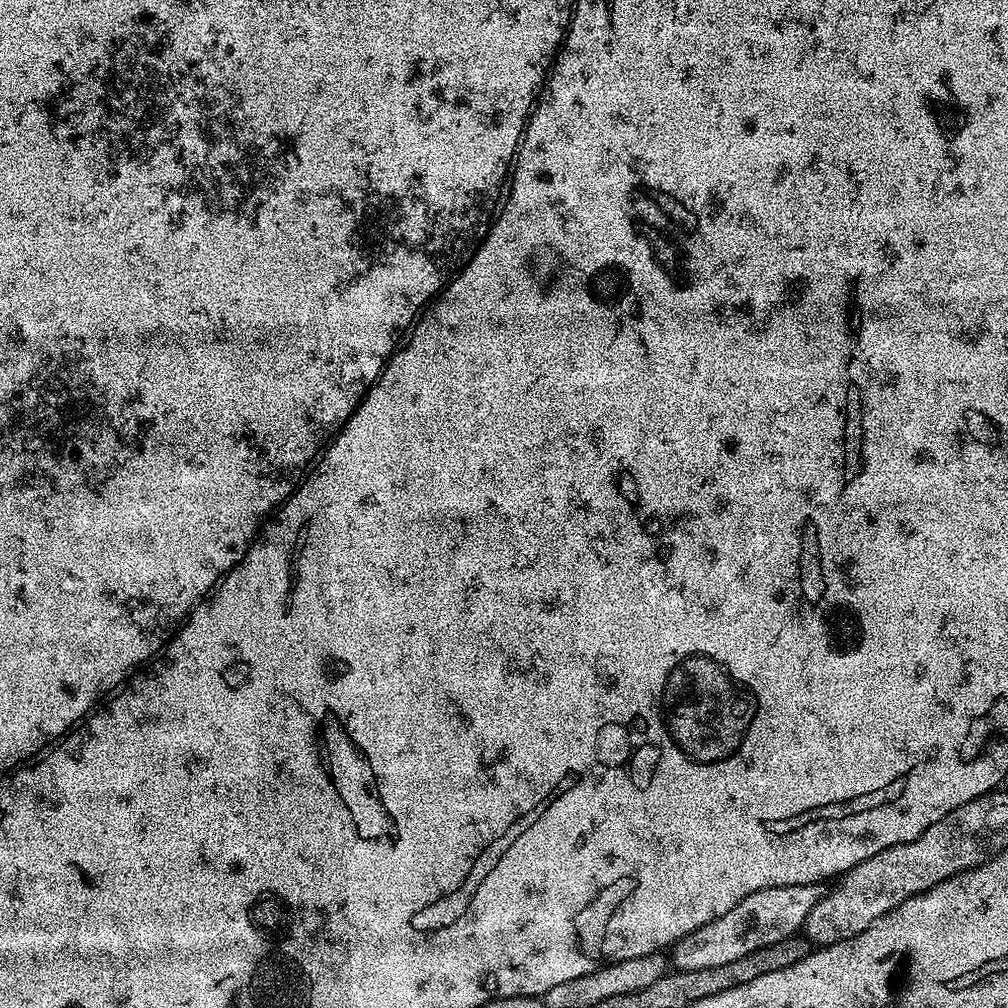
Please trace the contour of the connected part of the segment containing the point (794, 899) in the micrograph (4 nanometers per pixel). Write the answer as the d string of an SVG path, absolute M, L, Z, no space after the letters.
M799 884L758 890L742 898L742 902L738 902L734 910L722 914L722 918L714 918L714 922L706 922L706 926L698 926L698 930L686 934L686 938L682 938L674 945L673 963L681 972L710 970L710 966L734 962L737 958L750 954L750 950L774 946L774 942L782 942L782 938L790 938L803 929L810 910L818 906L825 893L824 884Z

